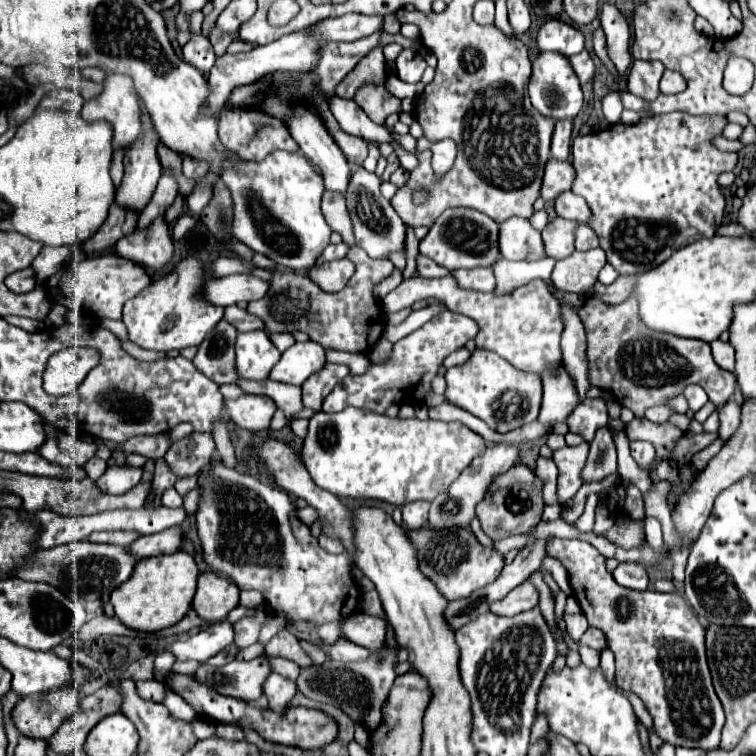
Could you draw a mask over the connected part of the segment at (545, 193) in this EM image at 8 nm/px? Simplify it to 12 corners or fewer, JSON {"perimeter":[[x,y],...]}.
{"perimeter":[[550,159],[542,183],[542,199],[552,203],[574,181],[570,161]]}

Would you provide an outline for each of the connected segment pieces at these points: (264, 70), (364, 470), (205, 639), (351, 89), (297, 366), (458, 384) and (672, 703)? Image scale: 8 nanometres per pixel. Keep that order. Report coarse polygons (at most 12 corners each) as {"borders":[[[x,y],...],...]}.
{"borders":[[[290,33],[216,59],[214,107],[270,71],[310,71],[318,47]],[[346,407],[302,461],[336,497],[394,507],[446,491],[486,449],[434,419]],[[232,623],[176,639],[178,661],[208,661],[234,639]],[[384,45],[366,53],[338,85],[336,95],[354,99],[364,83],[386,81]],[[294,343],[270,379],[302,385],[326,359],[322,345]],[[474,349],[446,399],[498,433],[538,417],[542,379]],[[548,537],[616,683],[670,745],[726,721],[704,627],[678,593],[614,583],[586,541]]]}

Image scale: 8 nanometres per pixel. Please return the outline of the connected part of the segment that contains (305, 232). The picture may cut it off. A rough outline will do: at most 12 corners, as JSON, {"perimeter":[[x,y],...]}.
{"perimeter":[[298,151],[222,175],[234,237],[310,269],[332,233],[322,177]]}

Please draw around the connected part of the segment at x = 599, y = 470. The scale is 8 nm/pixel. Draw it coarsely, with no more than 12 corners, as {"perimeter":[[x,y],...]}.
{"perimeter":[[608,427],[596,431],[584,481],[616,471],[616,447]]}

